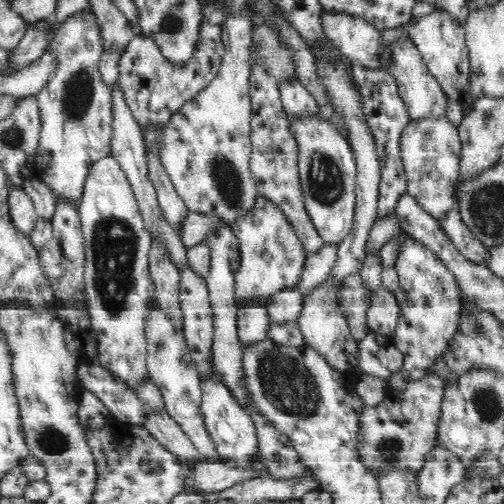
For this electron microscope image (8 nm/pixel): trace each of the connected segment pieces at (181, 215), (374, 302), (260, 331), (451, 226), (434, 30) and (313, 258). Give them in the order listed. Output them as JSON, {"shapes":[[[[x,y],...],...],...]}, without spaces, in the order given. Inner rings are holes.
{"shapes":[[[[151,149],[145,152],[146,162],[148,162],[149,179],[153,182],[157,192],[157,199],[163,214],[174,230],[180,232],[180,227],[189,211],[180,195],[176,192],[170,176],[164,169],[161,159]]],[[[382,286],[372,292],[370,306],[367,310],[369,330],[393,337],[400,314],[395,293],[391,293]]],[[[266,301],[238,307],[237,333],[241,344],[250,346],[267,338],[271,320],[265,304]]],[[[458,210],[448,213],[439,223],[465,259],[473,264],[487,264],[488,248],[463,224]]],[[[435,10],[432,14],[426,14],[422,18],[410,18],[406,25],[406,34],[418,47],[425,66],[429,68],[430,74],[436,77],[436,81],[448,99],[460,103],[463,113],[472,112],[476,99],[471,96],[471,90],[469,90],[471,88],[471,68],[464,26],[453,16]]],[[[325,244],[318,252],[307,254],[296,289],[311,293],[331,275],[336,264],[337,244]]]]}

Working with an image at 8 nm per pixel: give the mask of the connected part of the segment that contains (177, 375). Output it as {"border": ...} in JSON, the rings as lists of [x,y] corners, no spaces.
{"border":[[[156,301],[150,304],[145,322],[145,337],[147,338],[147,368],[149,378],[160,390],[164,399],[167,414],[170,415],[195,444],[200,453],[200,462],[216,462],[219,454],[205,427],[204,415],[201,413],[203,390],[196,373],[196,365],[190,359],[189,348],[182,329],[176,329],[166,313],[158,307]]]}

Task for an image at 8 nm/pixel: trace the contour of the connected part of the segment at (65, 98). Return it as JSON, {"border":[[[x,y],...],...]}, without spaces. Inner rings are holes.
{"border":[[[80,12],[68,18],[66,22],[58,23],[47,50],[56,55],[56,71],[48,85],[41,92],[32,96],[38,102],[41,119],[39,152],[36,154],[33,169],[41,182],[48,185],[56,198],[63,198],[65,202],[79,209],[78,204],[84,192],[86,176],[90,174],[92,165],[111,156],[110,144],[113,138],[113,90],[102,81],[100,75],[98,61],[104,50],[103,44],[100,43],[99,26],[97,26],[94,12],[92,14]]]}

